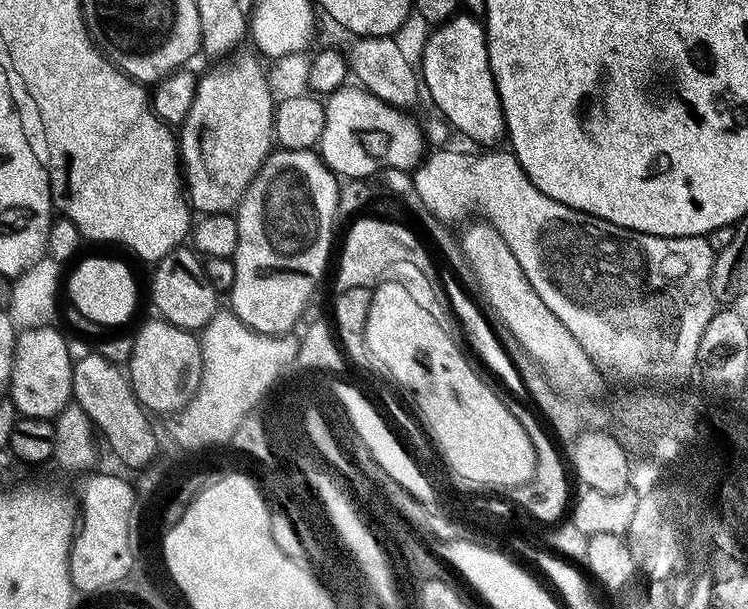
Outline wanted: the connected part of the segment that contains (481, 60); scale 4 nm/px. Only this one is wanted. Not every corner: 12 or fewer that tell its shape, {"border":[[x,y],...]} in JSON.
{"border":[[455,14],[429,31],[427,98],[459,135],[505,139],[486,29]]}

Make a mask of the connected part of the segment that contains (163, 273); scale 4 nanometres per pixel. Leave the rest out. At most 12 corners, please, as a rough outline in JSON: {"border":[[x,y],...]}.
{"border":[[181,246],[155,261],[152,304],[199,333],[222,300],[204,260]]}

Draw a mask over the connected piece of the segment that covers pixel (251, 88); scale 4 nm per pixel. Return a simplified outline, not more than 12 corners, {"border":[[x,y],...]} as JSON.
{"border":[[255,51],[197,79],[178,128],[200,214],[232,212],[274,148]]}

